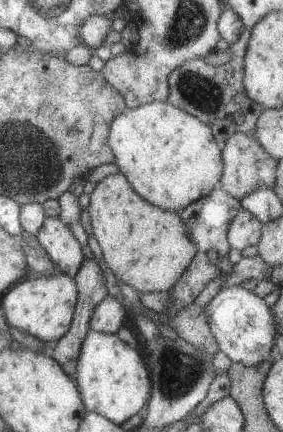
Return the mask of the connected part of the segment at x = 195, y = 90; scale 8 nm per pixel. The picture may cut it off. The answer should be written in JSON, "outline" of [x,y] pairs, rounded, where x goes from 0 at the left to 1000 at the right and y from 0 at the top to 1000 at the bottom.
{"outline":[[[721,134],[671,137],[601,169],[587,236],[728,285],[784,347],[816,310],[862,308],[898,317],[912,271],[936,252],[869,218],[862,178],[862,144],[848,139],[823,134],[781,153],[753,153],[728,146]]]}

